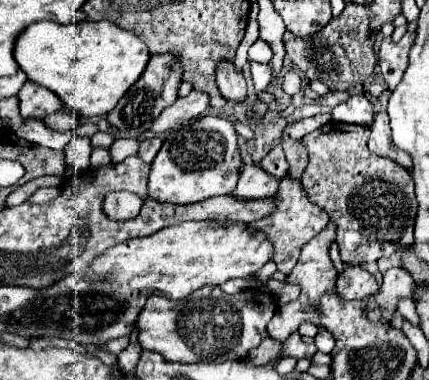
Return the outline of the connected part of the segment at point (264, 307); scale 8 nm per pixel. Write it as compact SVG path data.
M203 287L181 301L171 301L167 297L149 297L135 323L137 341L145 351L155 351L171 363L245 359L247 351L257 347L267 337L267 323L275 315L275 309L275 299L259 289L247 289L237 295L227 295L219 287Z

